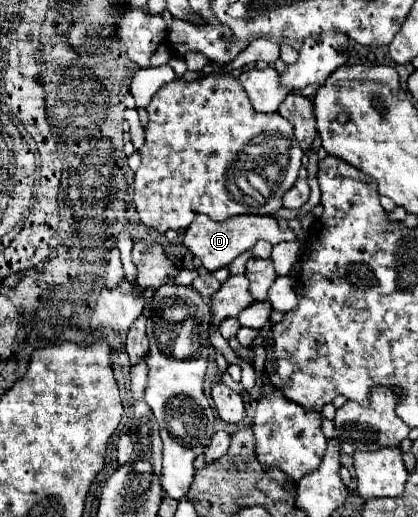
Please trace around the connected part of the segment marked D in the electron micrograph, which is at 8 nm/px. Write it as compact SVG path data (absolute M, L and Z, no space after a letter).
M199 215L185 231L183 245L201 259L207 271L215 271L215 269L227 267L235 257L249 251L259 239L265 239L275 245L281 241L295 241L295 233L291 229L279 231L277 219L271 215L235 215L225 221L213 221L207 215Z

